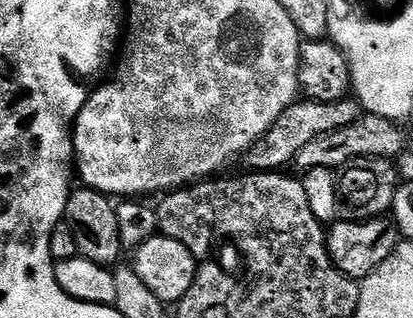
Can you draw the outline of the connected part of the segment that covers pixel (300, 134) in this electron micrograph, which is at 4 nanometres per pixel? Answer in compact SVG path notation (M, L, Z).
M353 98L337 99L331 103L319 103L317 101L296 101L268 129L263 139L257 139L250 150L244 156L251 172L277 172L285 168L285 163L290 163L301 156L309 143L316 141L322 135L333 131L339 131L345 127L352 127L354 122L360 118L360 107Z

